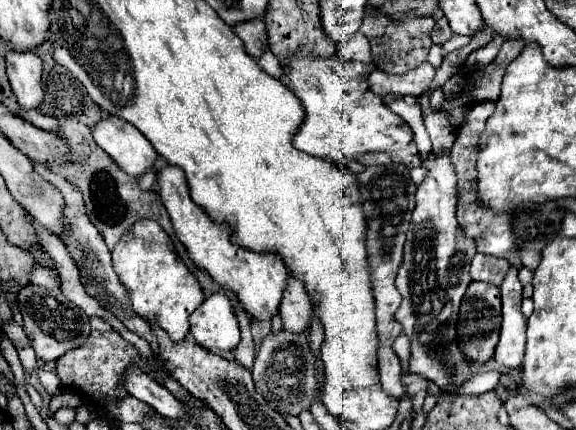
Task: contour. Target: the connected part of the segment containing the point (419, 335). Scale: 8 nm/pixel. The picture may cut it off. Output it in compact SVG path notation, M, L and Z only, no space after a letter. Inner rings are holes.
M447 156L427 160L427 178L417 188L417 206L413 210L411 226L405 240L403 264L397 272L397 290L403 298L395 320L401 322L403 332L411 342L409 372L421 374L435 382L441 390L457 392L471 376L473 362L461 352L457 344L457 314L463 294L471 282L469 264L475 256L475 240L467 238L455 220L457 206L457 178Z

